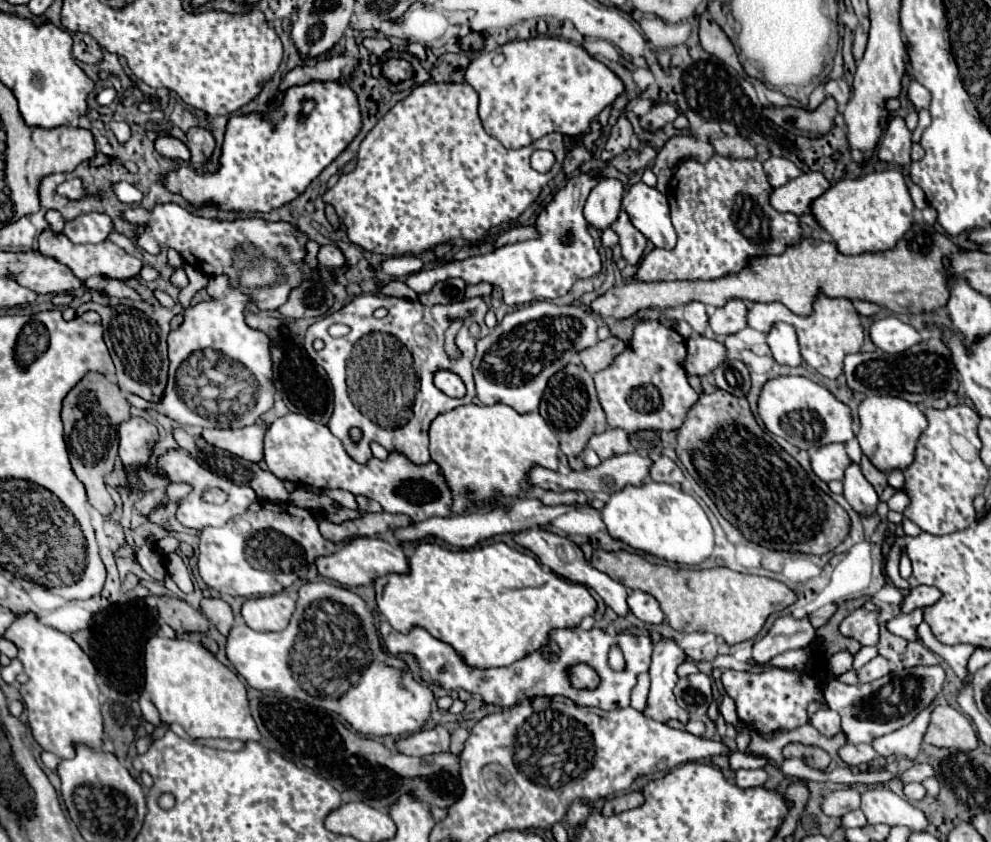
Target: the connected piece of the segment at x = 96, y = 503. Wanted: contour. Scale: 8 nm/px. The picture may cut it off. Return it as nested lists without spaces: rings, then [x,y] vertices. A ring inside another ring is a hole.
[[[87,373],[63,399],[61,419],[65,425],[65,443],[69,447],[73,473],[85,485],[89,503],[103,515],[111,515],[115,507],[111,495],[105,489],[105,475],[113,469],[117,459],[117,427],[129,417],[127,399],[121,395],[119,387],[107,381],[107,377],[101,373]]]

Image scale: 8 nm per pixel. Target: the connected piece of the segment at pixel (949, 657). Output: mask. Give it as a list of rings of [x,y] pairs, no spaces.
[[[923,621],[921,627],[917,629],[919,631],[919,637],[921,641],[937,655],[941,655],[949,665],[951,669],[955,671],[955,675],[963,681],[963,685],[967,685],[967,677],[969,677],[969,671],[967,671],[967,661],[971,657],[971,653],[975,651],[975,647],[969,647],[969,645],[943,645],[941,641],[937,641],[929,629],[929,625]]]

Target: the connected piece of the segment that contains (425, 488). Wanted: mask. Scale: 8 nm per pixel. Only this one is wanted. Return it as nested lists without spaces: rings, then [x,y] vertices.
[[[289,413],[279,417],[269,425],[265,435],[265,463],[273,475],[283,481],[311,485],[319,489],[345,489],[353,495],[365,495],[381,503],[383,511],[405,513],[413,521],[425,521],[429,517],[447,517],[451,513],[449,487],[441,475],[437,475],[437,465],[431,461],[425,467],[417,467],[405,459],[405,455],[391,453],[387,461],[369,459],[365,467],[349,459],[341,441],[331,435],[331,431],[311,421],[305,415]]]

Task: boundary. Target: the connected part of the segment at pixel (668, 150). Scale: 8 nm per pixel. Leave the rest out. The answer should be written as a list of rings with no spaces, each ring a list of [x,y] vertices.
[[[677,135],[671,137],[663,149],[657,153],[653,163],[653,173],[657,175],[655,189],[665,193],[665,185],[671,179],[675,165],[683,159],[695,159],[699,163],[707,163],[715,155],[715,149],[709,141],[699,141],[693,135]]]

